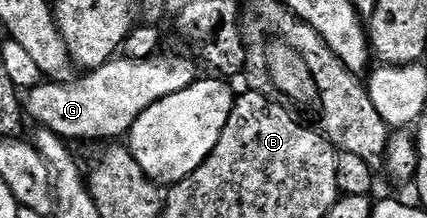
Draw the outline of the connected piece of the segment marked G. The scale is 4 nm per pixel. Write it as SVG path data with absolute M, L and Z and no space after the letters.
M111 59L99 69L89 70L79 85L75 83L41 83L29 90L24 101L24 113L27 118L35 121L35 126L54 132L56 136L74 141L102 141L105 137L122 139L130 132L130 128L137 121L137 117L148 107L152 107L158 100L166 96L184 91L196 80L194 65L190 61L127 61L125 59Z

